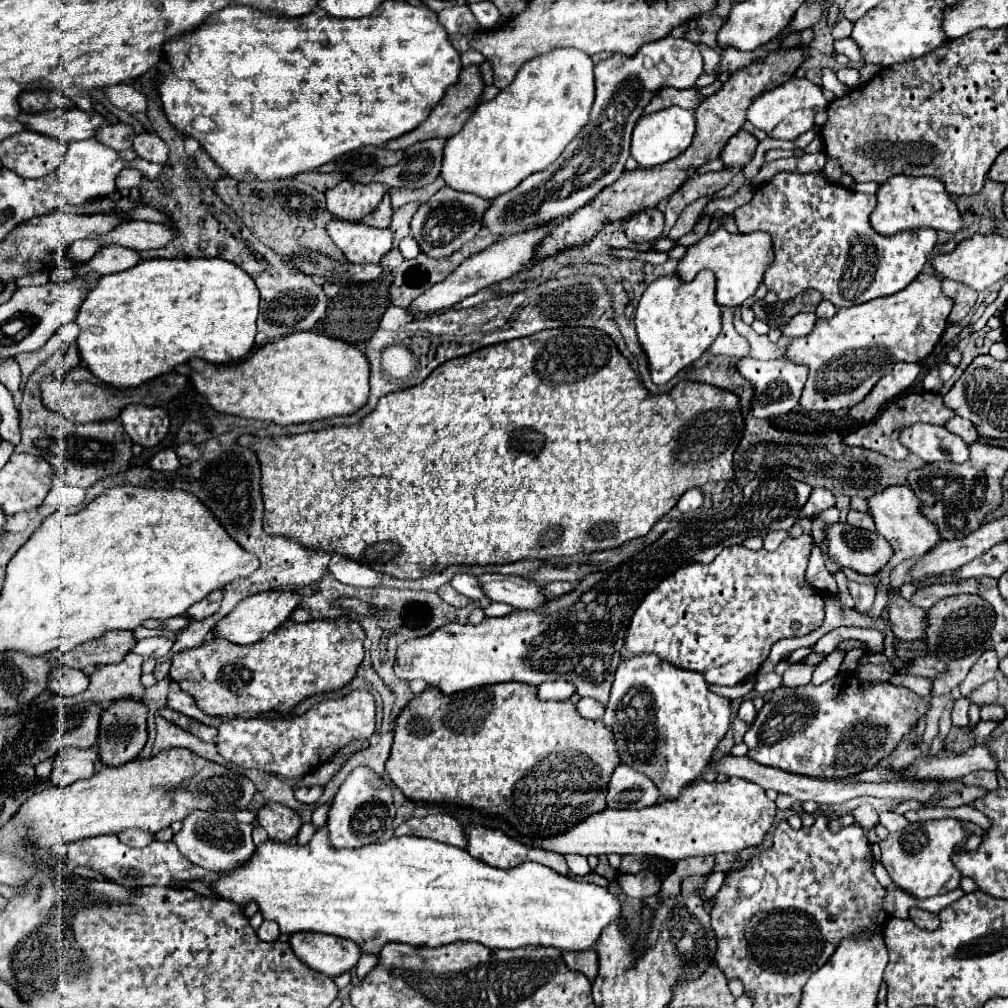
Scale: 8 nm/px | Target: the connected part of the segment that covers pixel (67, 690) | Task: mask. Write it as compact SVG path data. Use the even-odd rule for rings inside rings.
M59 666L49 676L49 688L59 696L75 696L81 694L89 686L89 678L81 670Z

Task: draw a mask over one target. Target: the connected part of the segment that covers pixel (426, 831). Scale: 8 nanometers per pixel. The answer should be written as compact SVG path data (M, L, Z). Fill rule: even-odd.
M437 812L429 814L423 818L409 818L401 822L395 828L395 836L419 836L419 838L431 838L443 844L459 846L465 848L465 838L463 838L463 826L459 824L457 818L453 818L447 812Z

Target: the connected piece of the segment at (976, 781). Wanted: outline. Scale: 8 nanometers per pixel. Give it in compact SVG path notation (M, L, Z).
M977 770L973 774L967 774L963 780L965 780L965 786L977 786L983 790L997 790L999 788L995 772L987 772L987 770Z

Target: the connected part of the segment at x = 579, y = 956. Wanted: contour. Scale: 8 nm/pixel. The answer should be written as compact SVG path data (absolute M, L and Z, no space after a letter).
M593 948L581 952L563 952L563 960L571 970L583 972L589 980L597 974L597 952Z

